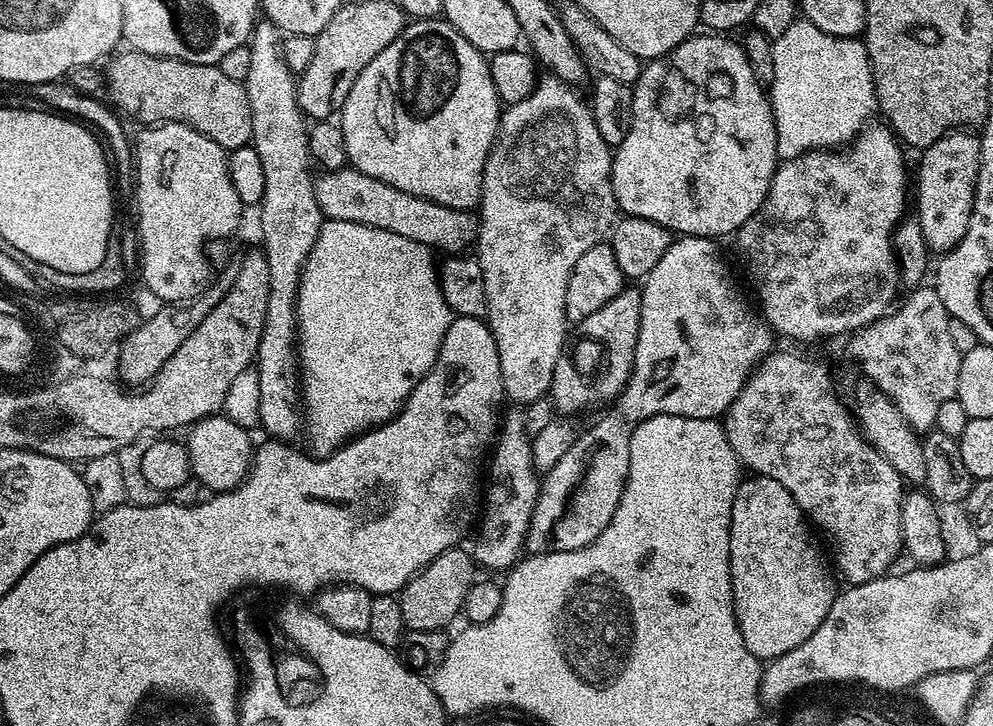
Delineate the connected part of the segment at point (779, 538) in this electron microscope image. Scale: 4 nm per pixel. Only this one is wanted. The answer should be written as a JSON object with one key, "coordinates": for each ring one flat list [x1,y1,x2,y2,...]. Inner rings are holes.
{"coordinates":[[755,474,741,479,730,514,730,582,732,583,732,601,736,611,736,621,738,622,738,630,742,634,742,642,746,646,746,650,756,656,757,661,776,660,782,654,802,646,802,642,806,642,806,638,810,638,810,634,814,634,814,630,818,630,818,626,822,626,822,618,826,618,826,614,830,614,830,606,836,601,838,587,836,588,835,582,832,581,833,569,830,567,829,561,828,564,824,561,819,546,812,541,811,531,813,532,813,529,810,527,804,511,796,505,790,490,786,490,786,486,782,486,782,482]]}

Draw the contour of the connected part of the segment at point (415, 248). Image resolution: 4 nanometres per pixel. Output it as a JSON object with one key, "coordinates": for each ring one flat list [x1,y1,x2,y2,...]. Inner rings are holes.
{"coordinates":[[325,219,320,226,320,233,308,255,308,261,300,275,300,285,296,295,296,336,298,337,298,367,302,373,302,412,306,417,306,436,311,455,317,458,329,456,336,452,349,439,377,428,387,420,392,420,400,413,402,407,410,398,414,386,422,382,440,353,442,338,446,338,446,330,451,326,454,313,452,307,440,289,438,275,438,260,435,260,433,249,426,244,419,244,410,238,402,238,402,234,394,234,390,230,382,230,374,226,366,226,358,222]]}

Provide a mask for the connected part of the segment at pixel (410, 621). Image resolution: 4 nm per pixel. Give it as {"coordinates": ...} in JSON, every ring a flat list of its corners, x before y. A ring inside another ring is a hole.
{"coordinates":[[457,546,438,554,434,562,427,564,398,593,405,629,434,630,435,632,447,629,449,627,447,624,455,616,459,617,463,613,466,594,477,575,475,572,478,572,478,568,467,547]]}

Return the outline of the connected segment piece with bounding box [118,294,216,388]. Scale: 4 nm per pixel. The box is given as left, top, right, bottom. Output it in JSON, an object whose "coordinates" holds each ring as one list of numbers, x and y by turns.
{"coordinates":[[202,294,188,303,179,305,164,304,152,317,143,319,141,324,125,336,118,348,119,379,128,386,141,387,156,376,158,370,169,360,190,334,202,324,210,311,214,310,216,300]]}

